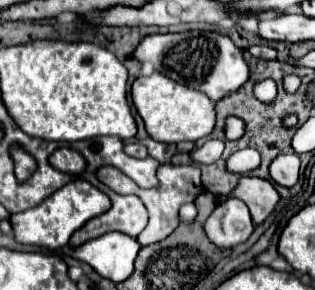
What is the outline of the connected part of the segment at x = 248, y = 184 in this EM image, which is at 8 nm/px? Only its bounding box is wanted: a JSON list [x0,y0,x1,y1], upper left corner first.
[216,175,279,224]

